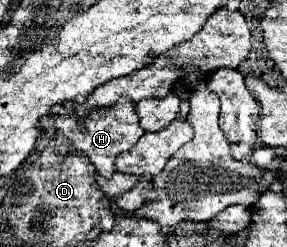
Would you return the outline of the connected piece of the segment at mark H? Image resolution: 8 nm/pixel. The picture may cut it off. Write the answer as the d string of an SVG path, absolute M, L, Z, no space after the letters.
M119 97L113 105L93 109L85 117L57 115L55 117L55 151L61 159L69 153L83 153L93 165L95 171L103 177L111 177L115 173L115 157L123 151L129 151L145 131L139 125L139 117L135 111L135 103L129 97Z

